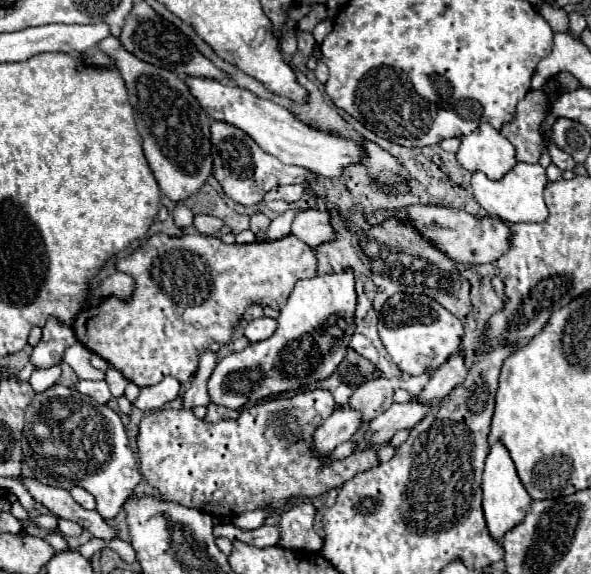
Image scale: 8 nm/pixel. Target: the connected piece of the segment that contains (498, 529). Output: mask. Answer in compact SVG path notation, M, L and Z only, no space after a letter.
M495 442L487 454L485 470L483 470L483 512L485 512L485 520L487 520L487 528L491 536L501 542L505 532L509 532L515 524L519 524L525 518L531 502L533 500L529 498L529 492L519 480L519 474L513 466L509 450L505 450L503 442Z

